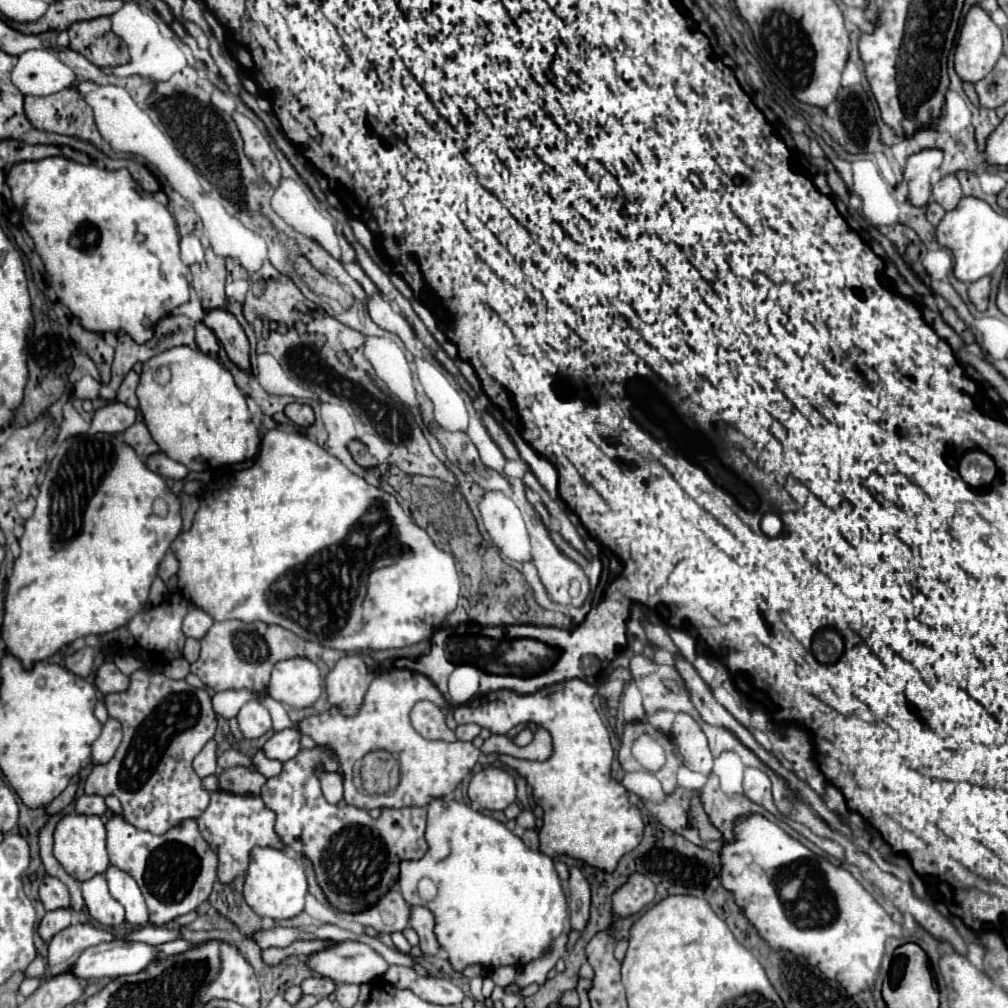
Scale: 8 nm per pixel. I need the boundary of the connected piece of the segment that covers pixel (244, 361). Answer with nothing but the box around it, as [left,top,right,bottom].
[204,308,250,370]

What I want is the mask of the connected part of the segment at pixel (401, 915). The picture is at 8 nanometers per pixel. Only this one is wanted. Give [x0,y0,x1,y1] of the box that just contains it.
[342,888,410,932]

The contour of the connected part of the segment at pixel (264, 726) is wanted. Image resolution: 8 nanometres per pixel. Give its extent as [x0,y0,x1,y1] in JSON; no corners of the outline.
[236,702,272,740]

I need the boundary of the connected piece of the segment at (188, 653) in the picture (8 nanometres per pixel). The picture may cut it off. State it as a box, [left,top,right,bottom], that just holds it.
[184,638,200,664]

